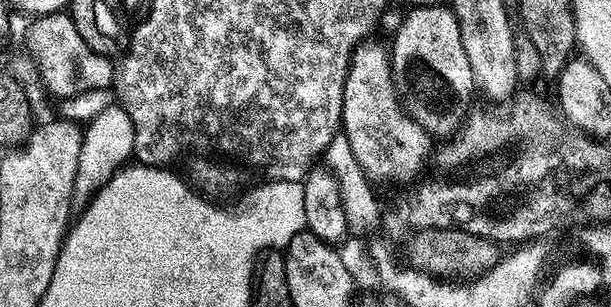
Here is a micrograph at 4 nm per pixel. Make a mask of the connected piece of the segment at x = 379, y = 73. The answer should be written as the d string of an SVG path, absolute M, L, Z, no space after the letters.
M368 45L357 46L352 54L352 63L344 85L340 117L342 133L350 142L354 160L358 160L370 183L385 182L388 186L404 186L412 181L415 183L421 177L419 174L423 172L424 165L427 162L429 165L433 139L417 122L409 122L398 107L396 94L392 91L390 58L385 47L383 50L380 46Z

